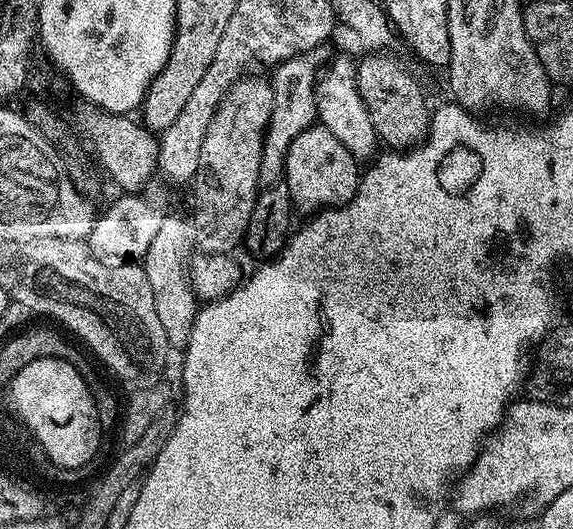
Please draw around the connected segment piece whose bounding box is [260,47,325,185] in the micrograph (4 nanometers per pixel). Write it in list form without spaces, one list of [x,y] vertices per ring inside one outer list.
[[[318,47],[311,54],[290,58],[275,69],[276,80],[271,81],[272,118],[268,121],[264,133],[264,149],[260,167],[260,178],[265,185],[279,184],[284,180],[284,163],[289,146],[294,142],[294,138],[298,138],[298,134],[302,134],[304,130],[317,123],[316,93],[314,91],[318,79],[316,60],[325,59],[324,51],[323,47]]]

